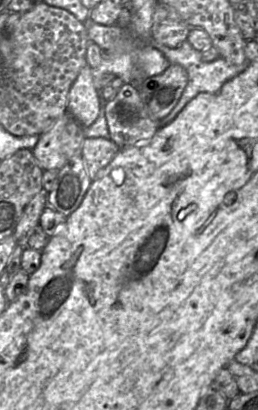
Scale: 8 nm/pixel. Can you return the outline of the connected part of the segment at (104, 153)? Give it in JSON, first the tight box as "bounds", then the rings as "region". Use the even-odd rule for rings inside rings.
{"bounds":[82,138,119,181],"region":[[[86,138],[82,145],[82,158],[88,176],[93,181],[119,152],[119,146],[110,138]]]}

